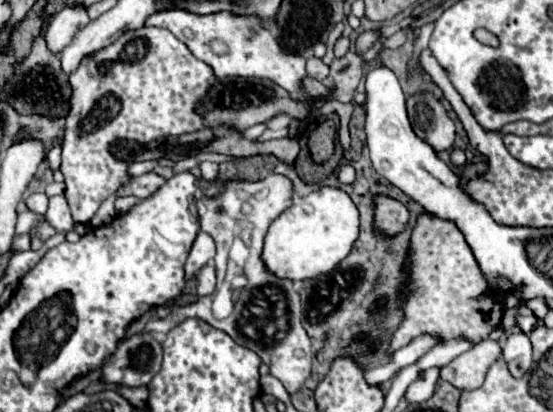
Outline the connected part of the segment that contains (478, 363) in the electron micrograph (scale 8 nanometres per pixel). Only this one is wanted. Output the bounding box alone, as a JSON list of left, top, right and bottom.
[440,340,502,390]

